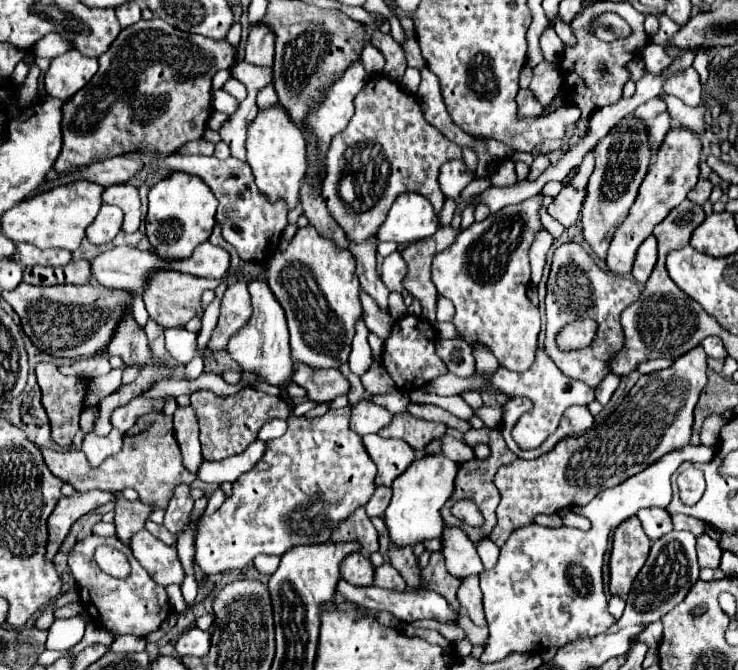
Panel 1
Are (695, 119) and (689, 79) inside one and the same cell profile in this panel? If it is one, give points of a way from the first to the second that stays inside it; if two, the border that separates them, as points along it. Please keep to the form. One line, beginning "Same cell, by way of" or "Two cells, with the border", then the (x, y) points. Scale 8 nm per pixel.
Two cells, with the border (666, 96), (678, 97), (680, 100), (685, 102), (685, 105), (694, 108), (698, 107), (700, 104), (703, 103)

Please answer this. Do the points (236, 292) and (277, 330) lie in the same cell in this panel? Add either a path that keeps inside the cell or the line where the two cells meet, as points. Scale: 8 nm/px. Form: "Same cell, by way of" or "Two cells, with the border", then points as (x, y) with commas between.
Two cells, with the border (226, 350), (229, 339), (251, 319), (253, 314), (253, 304), (252, 300), (250, 300), (248, 284)

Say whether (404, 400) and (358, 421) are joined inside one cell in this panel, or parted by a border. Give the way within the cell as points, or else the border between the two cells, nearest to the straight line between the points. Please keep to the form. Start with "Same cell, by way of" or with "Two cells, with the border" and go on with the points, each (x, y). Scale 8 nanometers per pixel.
Two cells, with the border (370, 397), (373, 403), (380, 405), (380, 407), (385, 407), (387, 411), (391, 413), (392, 416)

